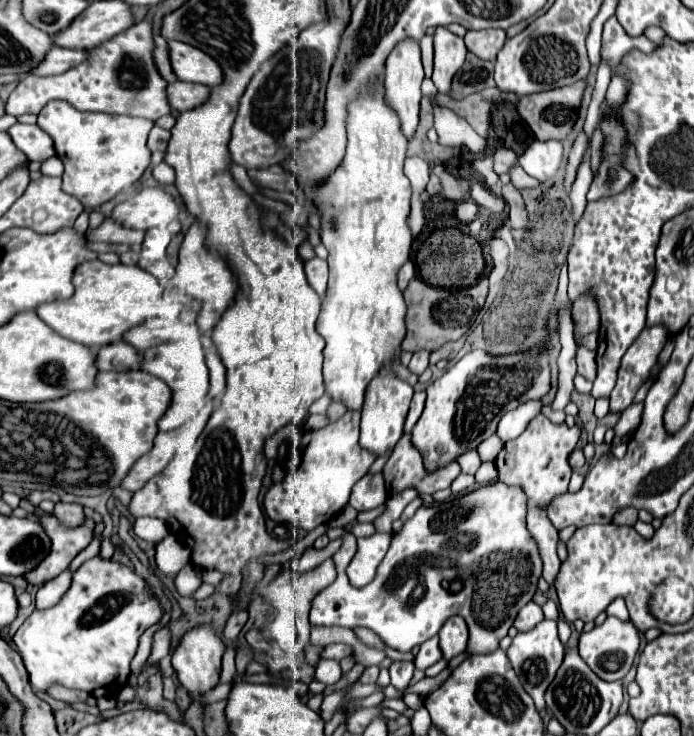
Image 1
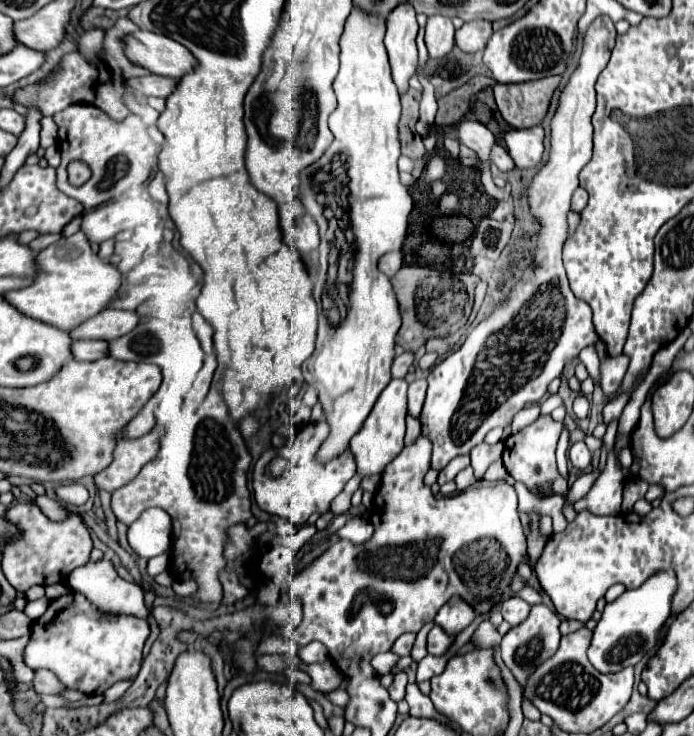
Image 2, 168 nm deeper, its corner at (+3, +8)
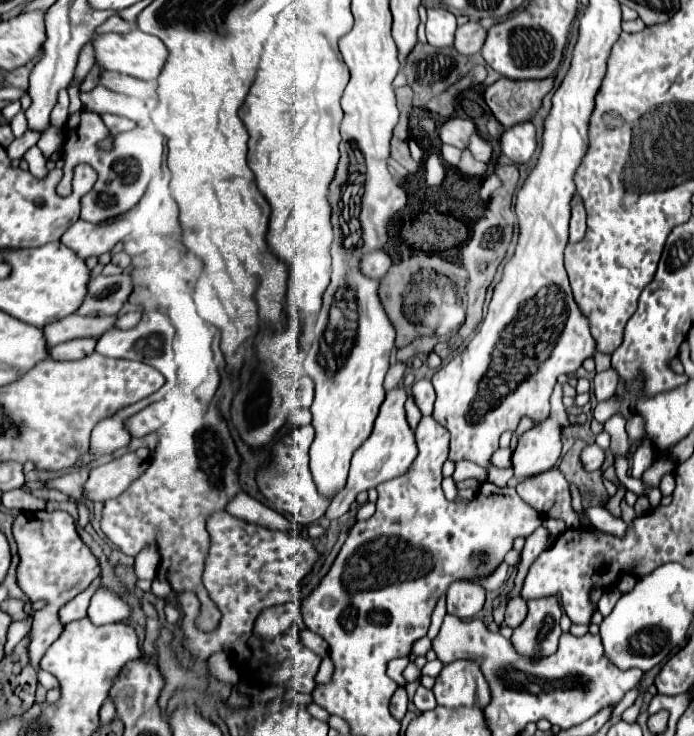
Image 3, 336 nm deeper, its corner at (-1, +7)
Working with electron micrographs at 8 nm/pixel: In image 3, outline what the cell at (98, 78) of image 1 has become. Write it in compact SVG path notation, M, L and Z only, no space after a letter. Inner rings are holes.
M111 113L103 114L103 121L105 125L109 127L109 131L115 135L115 133L123 133L123 131L131 131L135 127L135 123L127 117L119 117L119 115L113 115Z

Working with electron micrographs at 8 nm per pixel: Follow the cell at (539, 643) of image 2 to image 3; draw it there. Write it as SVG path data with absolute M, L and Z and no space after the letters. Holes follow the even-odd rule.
M557 597L529 601L527 619L513 631L511 643L523 657L549 657L557 651L561 637L561 607Z

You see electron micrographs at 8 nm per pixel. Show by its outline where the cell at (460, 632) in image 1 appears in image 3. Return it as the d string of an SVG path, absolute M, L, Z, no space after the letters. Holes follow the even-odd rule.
M455 581L447 591L447 613L459 619L475 617L485 603L485 589L471 581Z

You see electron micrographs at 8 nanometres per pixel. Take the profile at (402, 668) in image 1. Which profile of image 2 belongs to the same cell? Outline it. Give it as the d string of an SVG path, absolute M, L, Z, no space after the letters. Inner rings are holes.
M397 672L395 674L395 680L389 688L389 696L393 702L401 702L403 696L405 696L405 686L407 686L407 674L405 672Z

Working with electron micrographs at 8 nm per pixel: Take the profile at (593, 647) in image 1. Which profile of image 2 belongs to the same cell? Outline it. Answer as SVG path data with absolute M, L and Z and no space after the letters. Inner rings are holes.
M659 570L647 582L635 590L627 590L615 602L609 602L603 616L593 630L589 646L589 662L603 674L619 672L627 666L635 666L643 656L651 654L659 646L659 636L665 620L671 616L671 600L677 592L677 576L671 570Z

